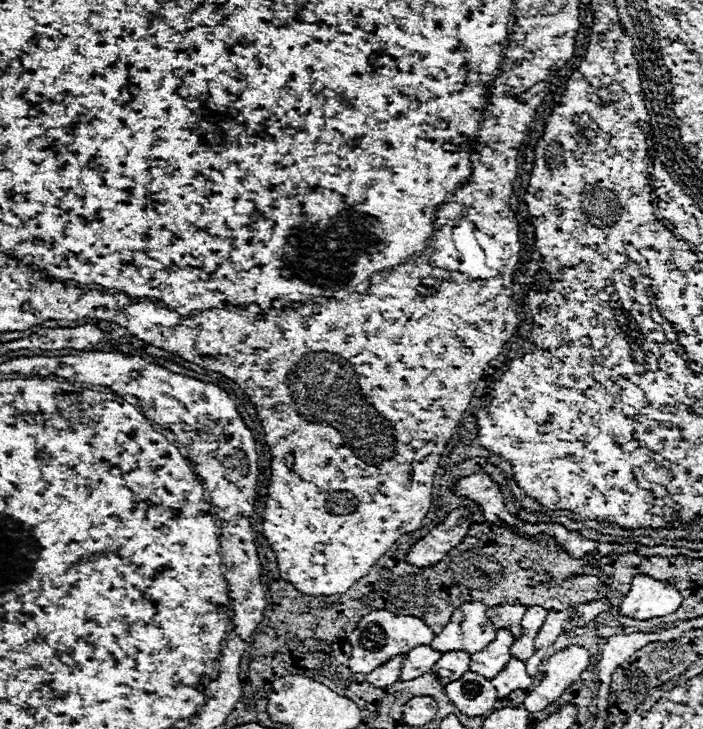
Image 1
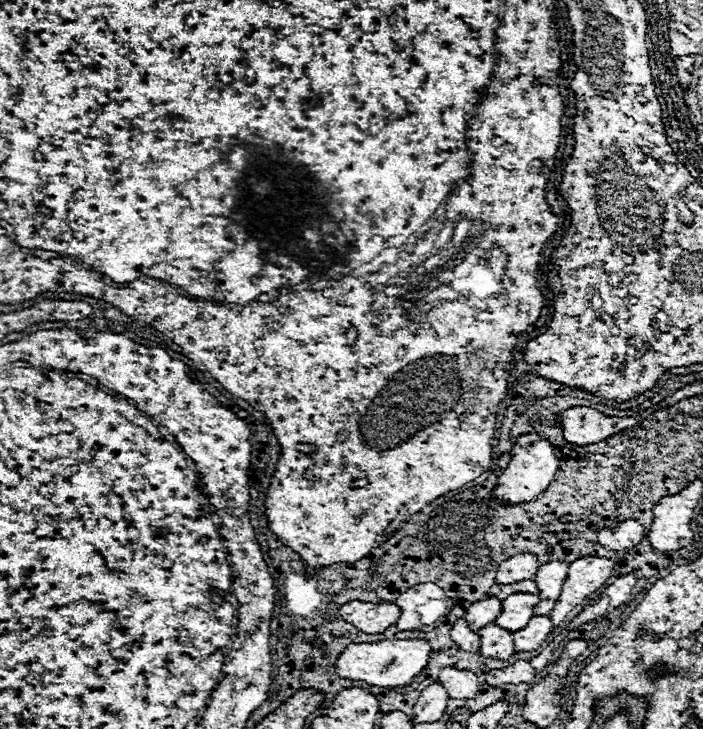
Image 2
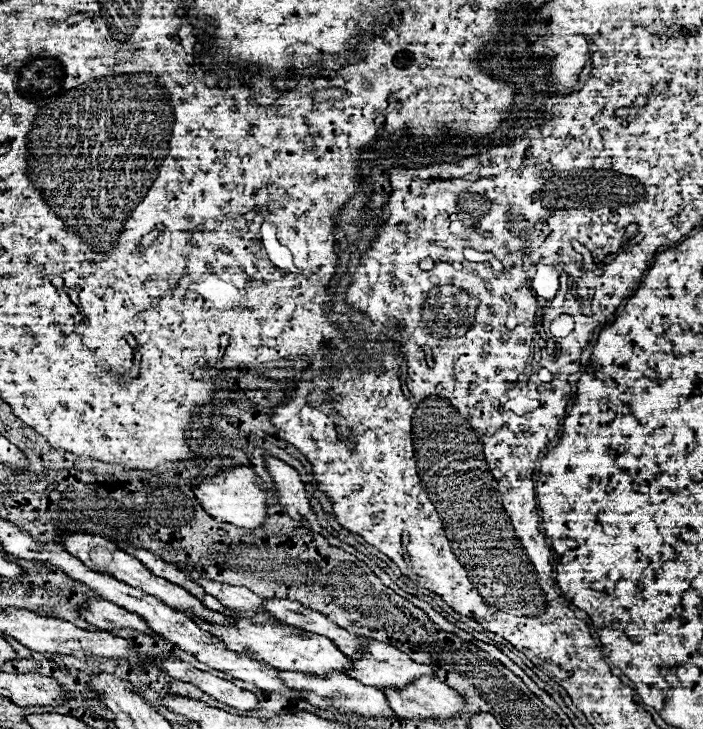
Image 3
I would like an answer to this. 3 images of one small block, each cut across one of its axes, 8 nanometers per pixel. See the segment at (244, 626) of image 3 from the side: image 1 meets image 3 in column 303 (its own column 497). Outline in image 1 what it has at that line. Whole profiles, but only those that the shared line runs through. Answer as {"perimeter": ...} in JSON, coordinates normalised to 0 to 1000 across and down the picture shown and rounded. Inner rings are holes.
{"perimeter":[[[711,861],[706,870],[706,878],[700,878],[688,892],[671,897],[669,919],[697,933],[703,925],[708,925],[723,911],[728,881],[731,881],[728,867],[720,861]]]}

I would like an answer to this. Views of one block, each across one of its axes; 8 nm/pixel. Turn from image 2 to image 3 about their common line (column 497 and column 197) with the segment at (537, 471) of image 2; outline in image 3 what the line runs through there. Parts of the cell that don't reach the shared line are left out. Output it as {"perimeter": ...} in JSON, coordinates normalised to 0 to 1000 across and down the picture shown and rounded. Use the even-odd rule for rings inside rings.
{"perimeter":[[[333,642],[324,647],[313,647],[304,656],[290,656],[282,664],[276,664],[276,678],[282,689],[290,694],[290,700],[313,713],[333,719],[339,724],[350,727],[364,727],[376,719],[378,705],[381,705],[381,672],[378,664],[370,658],[370,653],[361,650],[356,642]]]}

